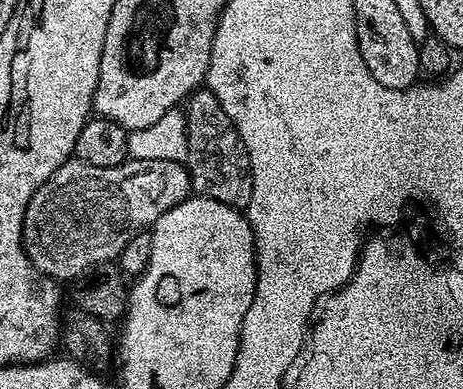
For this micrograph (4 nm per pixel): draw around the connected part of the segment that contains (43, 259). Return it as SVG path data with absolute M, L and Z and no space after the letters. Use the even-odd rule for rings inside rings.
M71 158L31 198L27 214L23 218L21 240L25 243L27 258L42 274L58 282L74 280L88 268L97 264L116 261L117 255L135 238L137 232L152 229L155 221L179 202L191 195L189 169L182 162L166 160L128 159L119 166L91 166L87 162Z

